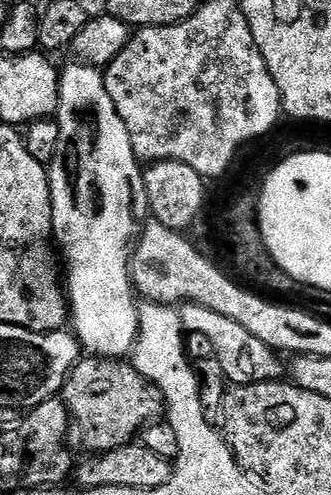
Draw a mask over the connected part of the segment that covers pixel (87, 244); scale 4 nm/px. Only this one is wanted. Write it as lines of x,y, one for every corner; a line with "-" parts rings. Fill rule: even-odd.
74,64
62,66
59,74
57,120
61,139
57,139
57,155
49,166
51,231
65,266
69,325
80,346
97,357
123,359
134,350
139,335
139,305
131,283
131,255
141,232
141,222
149,213
147,185
133,143
129,143
129,131
125,131
121,115
117,115
117,107
113,107
113,99
105,91
103,73
93,65

